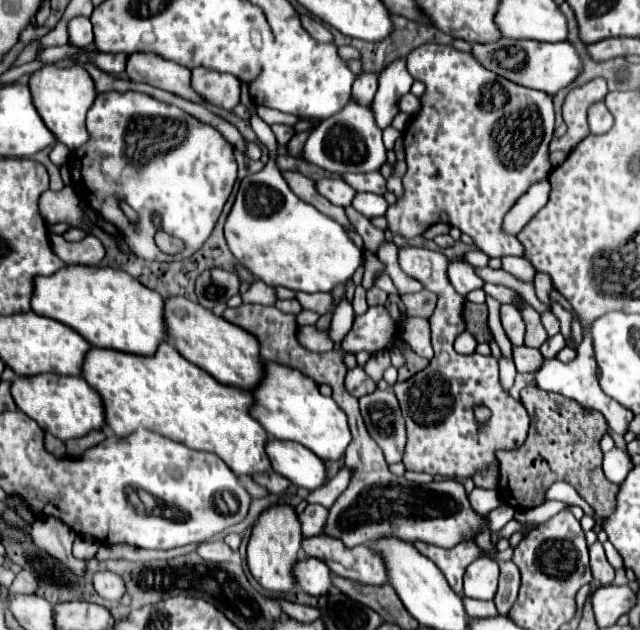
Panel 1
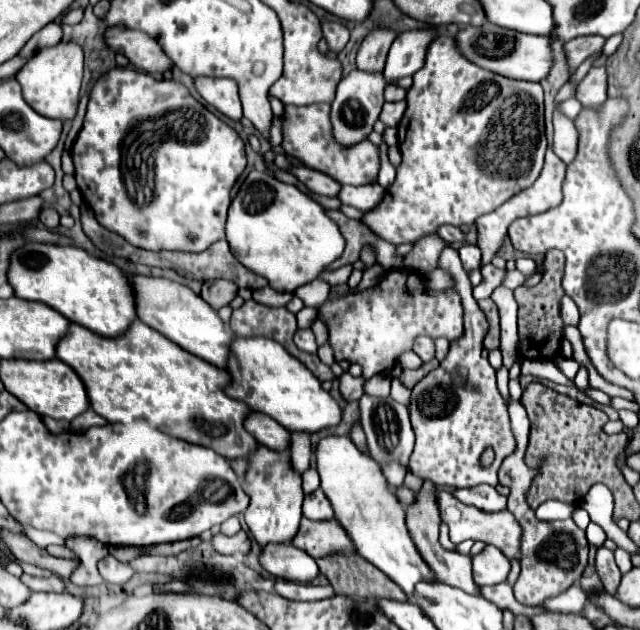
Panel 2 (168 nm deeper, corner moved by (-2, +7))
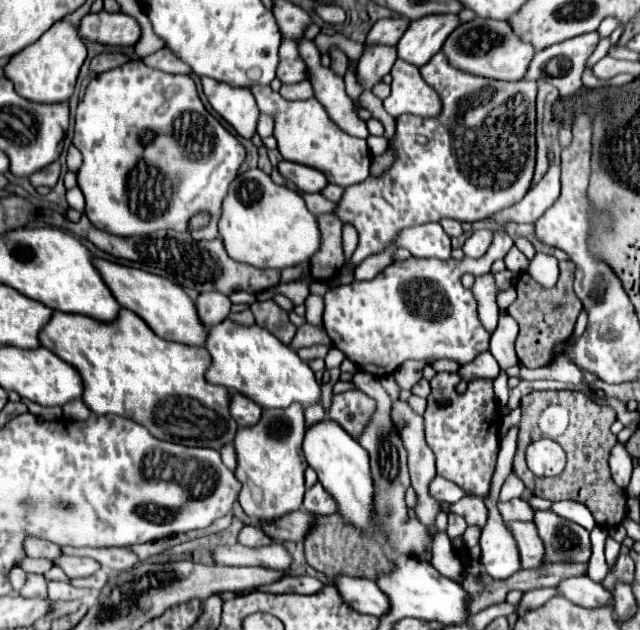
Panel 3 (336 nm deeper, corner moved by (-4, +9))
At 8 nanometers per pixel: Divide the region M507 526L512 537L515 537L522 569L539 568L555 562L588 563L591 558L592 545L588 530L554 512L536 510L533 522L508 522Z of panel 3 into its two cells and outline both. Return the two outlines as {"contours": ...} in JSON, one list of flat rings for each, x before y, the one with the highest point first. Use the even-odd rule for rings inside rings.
{"contours":[[[536,510,533,522,544,544,544,564,588,563,592,554,588,530,551,511]],[[508,522,508,529,515,537,522,569,539,568,544,565,544,544,534,522]]]}

